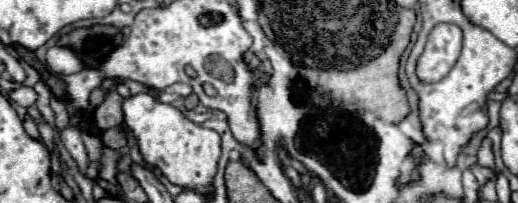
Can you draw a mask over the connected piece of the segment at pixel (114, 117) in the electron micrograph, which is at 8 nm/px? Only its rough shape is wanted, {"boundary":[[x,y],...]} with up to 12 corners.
{"boundary":[[109,91],[95,109],[101,131],[123,123],[123,97]]}

